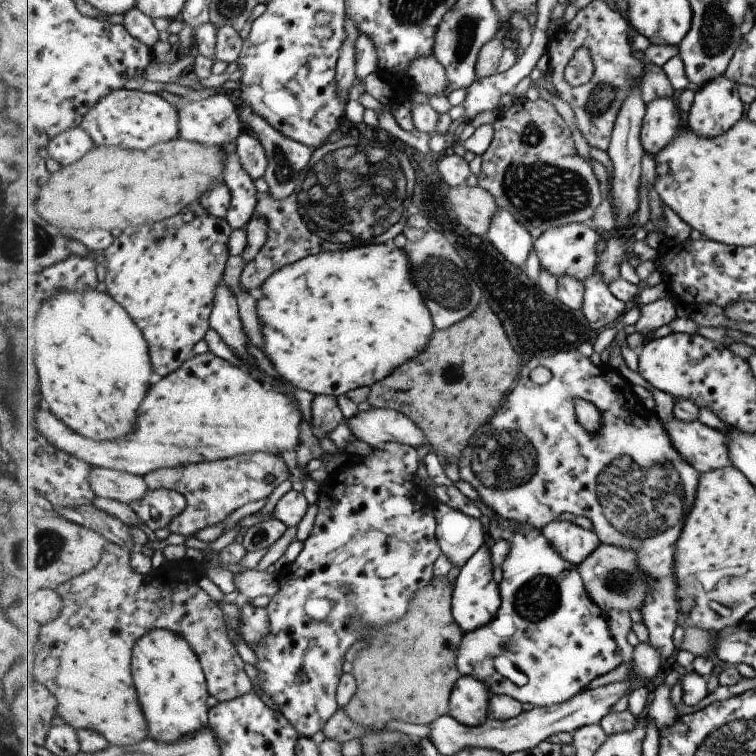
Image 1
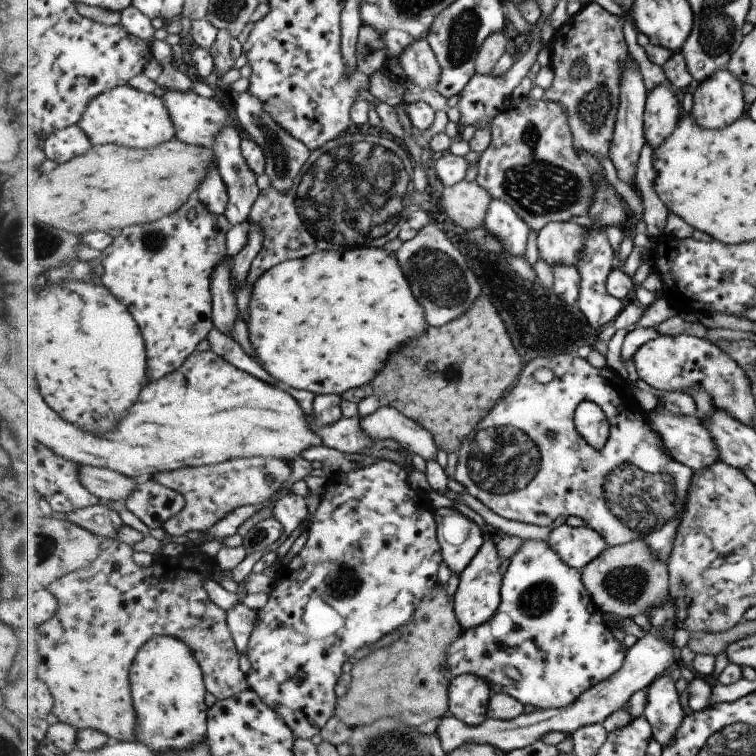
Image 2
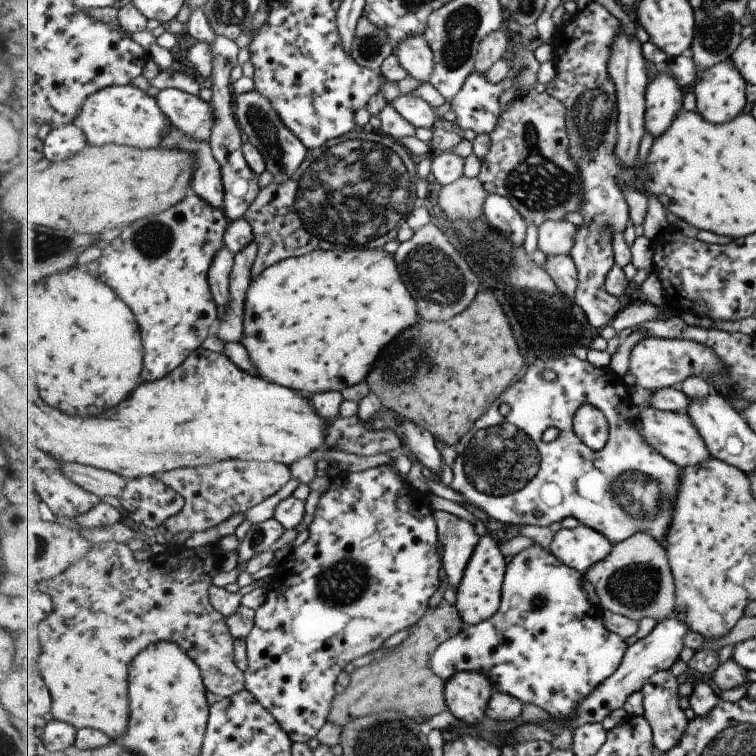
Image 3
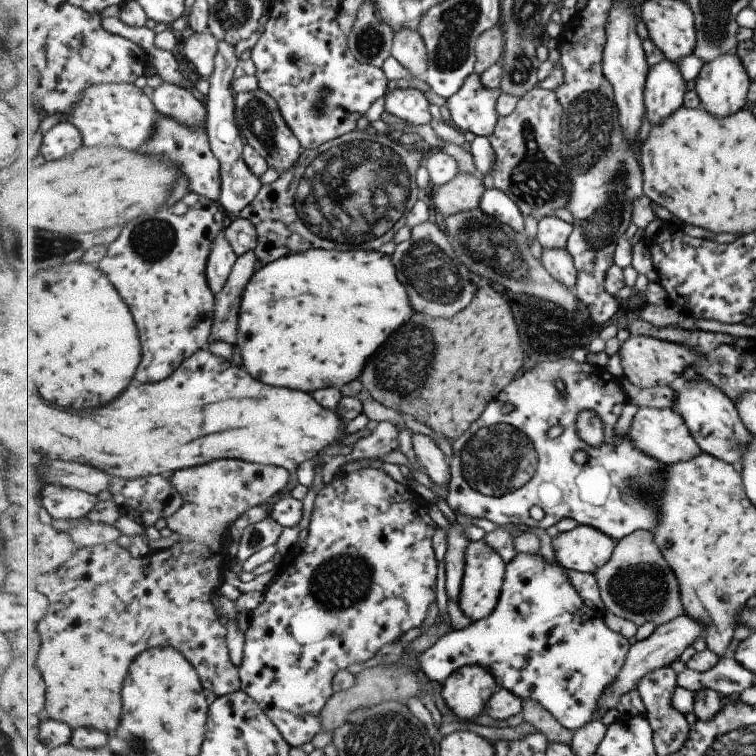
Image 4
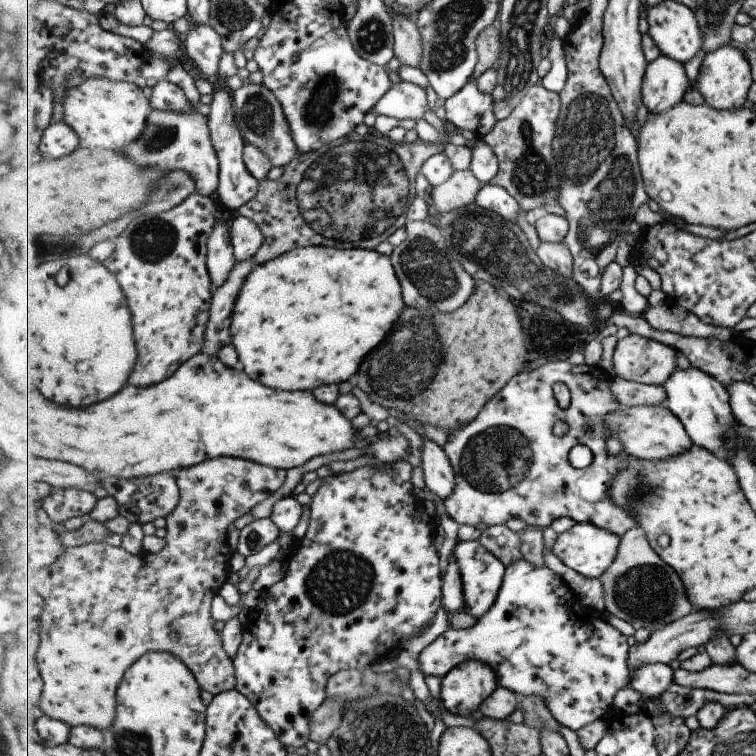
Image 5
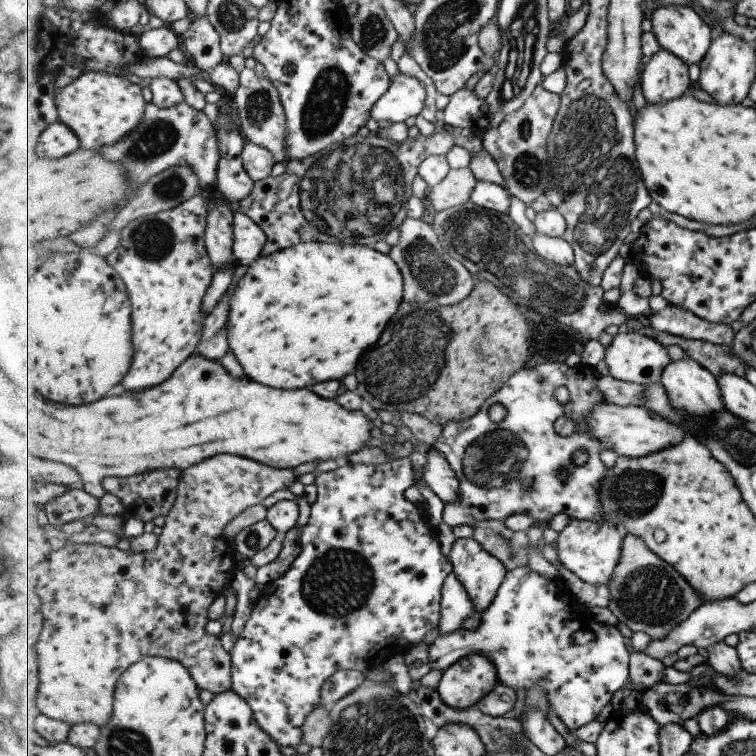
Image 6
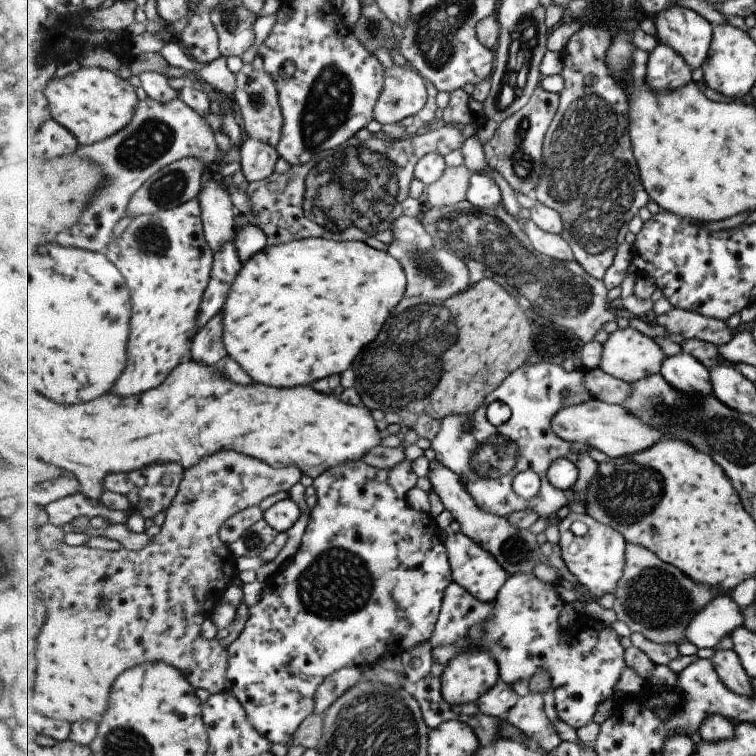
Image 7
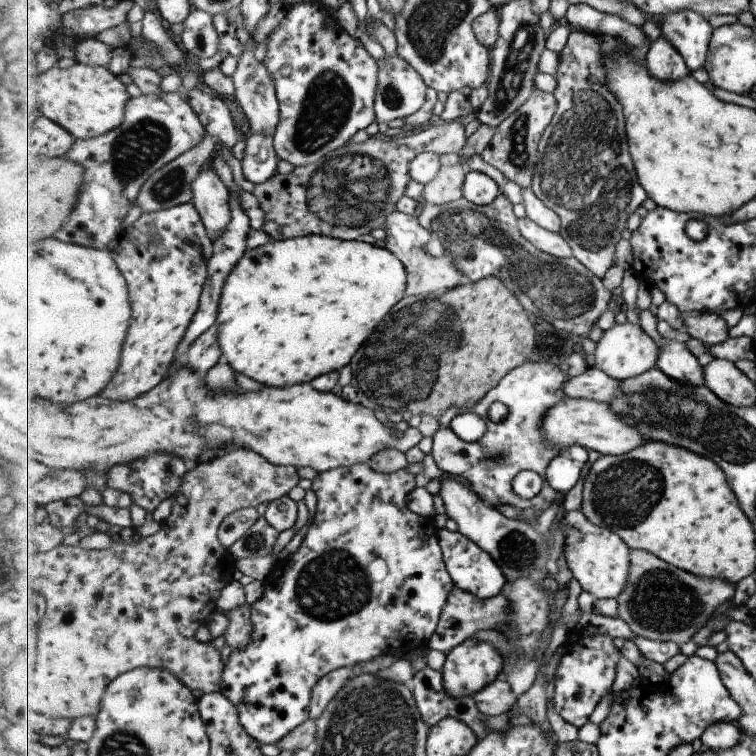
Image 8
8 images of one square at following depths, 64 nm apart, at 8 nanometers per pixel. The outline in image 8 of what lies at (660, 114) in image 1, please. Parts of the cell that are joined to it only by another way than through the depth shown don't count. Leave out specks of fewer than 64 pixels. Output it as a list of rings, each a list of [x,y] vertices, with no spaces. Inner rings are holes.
[[[663,35],[651,42],[646,61],[649,72],[663,82],[679,82],[692,74],[681,53]]]

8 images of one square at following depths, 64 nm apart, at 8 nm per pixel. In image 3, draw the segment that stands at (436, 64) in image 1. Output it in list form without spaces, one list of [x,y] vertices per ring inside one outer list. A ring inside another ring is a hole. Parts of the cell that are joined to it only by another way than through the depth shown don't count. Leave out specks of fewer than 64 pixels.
[[[424,35],[405,38],[396,46],[395,55],[408,75],[419,82],[431,82],[435,70],[435,56]]]

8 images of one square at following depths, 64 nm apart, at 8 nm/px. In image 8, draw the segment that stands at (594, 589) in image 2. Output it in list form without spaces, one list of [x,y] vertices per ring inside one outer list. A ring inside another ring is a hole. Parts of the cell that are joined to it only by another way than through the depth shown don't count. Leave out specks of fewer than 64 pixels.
[[[631,548],[632,572],[630,582],[627,582],[627,588],[619,594],[619,617],[623,618],[636,636],[659,641],[659,642],[675,642],[675,644],[683,645],[689,640],[693,640],[695,632],[699,632],[715,614],[715,610],[725,602],[732,602],[735,598],[735,590],[737,584],[727,582],[727,580],[713,580],[713,578],[699,578],[686,570],[677,568],[677,566],[665,562],[662,558],[645,552],[645,550],[637,550]]]

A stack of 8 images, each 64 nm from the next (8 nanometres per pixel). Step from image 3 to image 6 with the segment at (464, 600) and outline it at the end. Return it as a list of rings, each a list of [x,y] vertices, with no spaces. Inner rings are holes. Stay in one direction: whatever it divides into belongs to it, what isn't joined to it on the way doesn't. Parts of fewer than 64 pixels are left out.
[[[474,537],[460,538],[452,544],[450,561],[453,563],[454,572],[459,576],[463,586],[467,589],[471,600],[475,602],[475,608],[484,613],[497,598],[501,585],[508,576],[508,568],[493,553],[490,553],[484,545],[479,544]]]

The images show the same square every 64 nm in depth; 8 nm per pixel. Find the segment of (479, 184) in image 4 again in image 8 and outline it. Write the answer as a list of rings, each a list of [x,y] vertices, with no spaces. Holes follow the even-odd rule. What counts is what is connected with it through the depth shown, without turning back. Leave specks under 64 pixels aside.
[[[461,163],[453,166],[442,165],[441,172],[437,174],[435,180],[424,185],[420,199],[439,206],[461,200],[464,197],[467,173],[467,168]]]

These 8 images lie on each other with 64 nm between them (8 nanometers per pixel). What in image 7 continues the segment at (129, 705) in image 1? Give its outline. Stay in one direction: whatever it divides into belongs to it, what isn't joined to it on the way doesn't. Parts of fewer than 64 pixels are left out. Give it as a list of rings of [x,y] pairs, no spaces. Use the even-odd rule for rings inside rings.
[[[227,450],[218,452],[216,455],[209,455],[206,459],[201,460],[199,464],[188,468],[184,472],[183,482],[180,484],[179,492],[171,504],[171,508],[165,513],[165,521],[161,526],[158,535],[151,537],[151,540],[145,548],[138,551],[127,550],[122,547],[118,551],[103,551],[90,549],[86,545],[69,546],[64,543],[53,541],[49,548],[45,551],[43,556],[31,560],[29,563],[20,563],[9,566],[11,575],[13,577],[12,588],[16,591],[23,591],[30,593],[33,591],[41,601],[42,614],[45,617],[44,625],[40,629],[38,638],[38,661],[35,676],[23,676],[17,674],[15,682],[11,684],[4,699],[3,712],[37,712],[43,713],[48,717],[61,722],[79,722],[79,720],[92,720],[100,723],[109,708],[109,700],[111,700],[113,684],[116,680],[128,671],[130,668],[137,667],[139,664],[145,662],[165,662],[177,666],[181,672],[185,672],[189,682],[195,688],[202,688],[207,690],[211,695],[223,692],[228,687],[227,685],[227,671],[229,670],[229,652],[219,644],[219,640],[205,639],[201,636],[201,624],[209,619],[210,615],[215,612],[215,608],[223,603],[225,592],[235,576],[238,575],[237,566],[235,566],[236,556],[232,548],[224,540],[221,540],[221,527],[224,526],[228,520],[233,516],[244,511],[246,508],[257,506],[261,504],[265,498],[277,494],[277,492],[289,492],[295,484],[301,482],[303,470],[296,466],[288,466],[283,468],[273,468],[273,465],[267,464],[264,460],[257,460],[252,456],[235,452],[234,450]]]

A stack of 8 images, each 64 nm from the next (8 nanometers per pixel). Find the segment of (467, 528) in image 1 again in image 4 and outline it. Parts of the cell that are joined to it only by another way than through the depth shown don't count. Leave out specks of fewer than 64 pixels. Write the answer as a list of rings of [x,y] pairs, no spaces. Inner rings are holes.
[[[435,503],[425,504],[428,513],[438,524],[438,528],[443,528],[446,532],[447,551],[443,558],[446,575],[446,592],[449,599],[459,603],[461,588],[464,581],[465,562],[467,562],[467,550],[473,541],[467,539],[464,534],[466,526],[453,522],[449,524],[443,512],[437,508]]]

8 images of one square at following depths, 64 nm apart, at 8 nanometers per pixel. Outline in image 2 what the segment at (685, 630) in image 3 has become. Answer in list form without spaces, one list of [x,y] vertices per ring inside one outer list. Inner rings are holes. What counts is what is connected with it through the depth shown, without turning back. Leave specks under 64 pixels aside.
[[[675,627],[665,630],[665,632],[661,632],[661,630],[649,631],[628,649],[624,666],[619,671],[590,688],[585,694],[581,694],[570,706],[555,709],[537,708],[535,712],[520,714],[517,718],[509,721],[488,718],[479,726],[465,724],[451,714],[441,717],[441,722],[437,726],[437,734],[441,738],[445,754],[451,754],[457,748],[461,748],[463,744],[471,744],[471,742],[489,744],[489,746],[500,748],[508,754],[512,750],[531,746],[533,742],[541,740],[540,738],[548,732],[564,732],[568,735],[584,726],[605,722],[615,710],[623,708],[633,694],[646,689],[657,677],[668,674],[679,663],[679,649],[675,647],[677,629]]]

